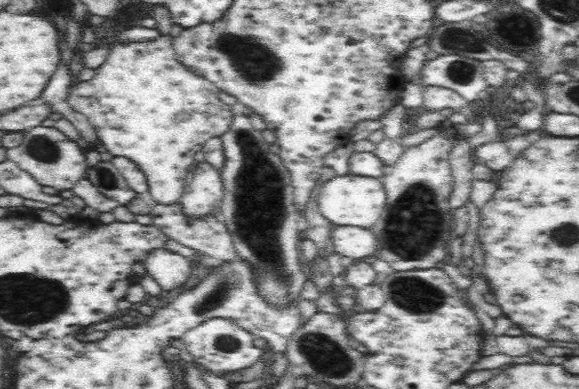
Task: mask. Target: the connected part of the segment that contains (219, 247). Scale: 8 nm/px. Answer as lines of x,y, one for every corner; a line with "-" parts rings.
180,200
173,203
156,201
156,204
152,204
149,214
153,228
166,236
167,240
174,240
178,246
190,248
198,254
209,254
216,260
225,261
238,256
232,243
232,233
228,230
226,223
218,218
218,214
214,214
214,210
194,215
184,211
184,203

